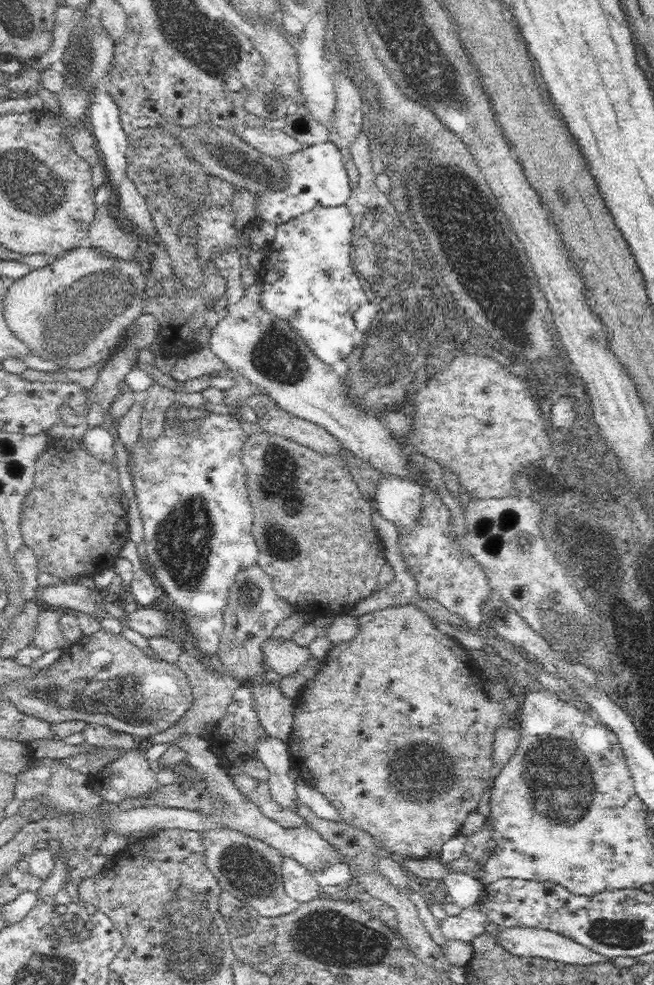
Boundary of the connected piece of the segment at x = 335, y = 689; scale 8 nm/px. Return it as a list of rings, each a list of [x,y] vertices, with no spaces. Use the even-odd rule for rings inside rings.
[[[415,604],[389,607],[370,612],[358,619],[360,632],[350,642],[336,644],[321,660],[316,674],[303,679],[303,688],[294,700],[292,732],[287,740],[292,767],[306,783],[315,787],[335,806],[344,823],[353,824],[368,831],[383,844],[383,853],[399,860],[408,858],[439,859],[442,846],[458,834],[470,812],[476,811],[482,798],[490,791],[493,766],[493,742],[496,729],[511,723],[503,703],[489,698],[481,675],[476,671],[475,661],[467,650],[449,635],[435,627],[434,620]]]

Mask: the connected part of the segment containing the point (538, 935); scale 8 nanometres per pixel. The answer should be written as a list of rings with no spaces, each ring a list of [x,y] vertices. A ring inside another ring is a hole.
[[[498,928],[498,939],[504,949],[521,957],[547,958],[570,965],[589,965],[609,960],[594,949],[541,928]]]

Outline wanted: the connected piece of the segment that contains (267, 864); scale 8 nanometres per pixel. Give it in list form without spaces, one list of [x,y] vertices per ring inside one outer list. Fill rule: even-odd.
[[[220,826],[218,830],[200,833],[204,845],[205,864],[218,879],[222,890],[253,906],[259,917],[277,917],[285,915],[294,908],[292,904],[284,904],[284,888],[282,888],[283,856],[280,851],[265,842],[246,836],[243,832],[230,830]]]

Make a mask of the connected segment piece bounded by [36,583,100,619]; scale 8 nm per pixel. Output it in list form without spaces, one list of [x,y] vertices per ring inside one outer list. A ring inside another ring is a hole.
[[[58,584],[39,588],[36,600],[42,600],[48,605],[60,607],[65,611],[80,611],[96,619],[99,614],[97,597],[86,586],[78,584]]]

